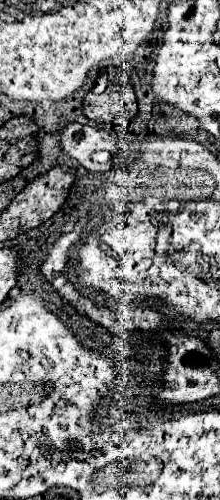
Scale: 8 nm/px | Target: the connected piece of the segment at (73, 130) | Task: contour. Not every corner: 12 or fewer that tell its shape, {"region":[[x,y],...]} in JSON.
{"region":[[84,124],[60,130],[60,148],[94,172],[90,154],[116,152],[118,136]]}

